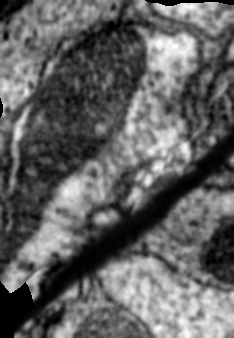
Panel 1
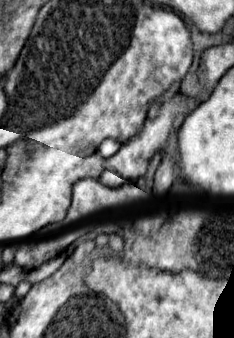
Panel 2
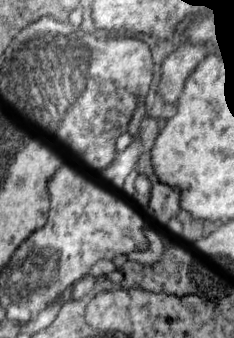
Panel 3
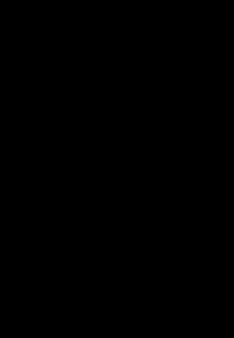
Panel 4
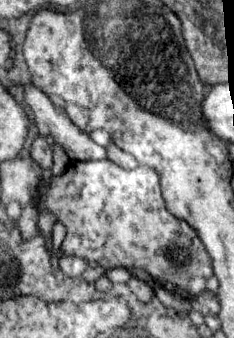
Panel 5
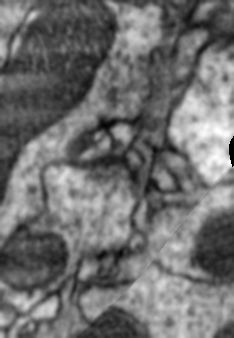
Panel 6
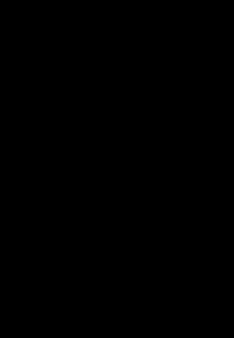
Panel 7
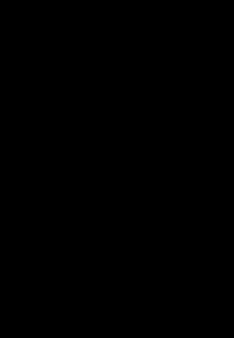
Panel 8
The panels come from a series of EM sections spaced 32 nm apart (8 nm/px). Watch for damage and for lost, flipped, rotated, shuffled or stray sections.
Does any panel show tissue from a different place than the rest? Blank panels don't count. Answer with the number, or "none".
none

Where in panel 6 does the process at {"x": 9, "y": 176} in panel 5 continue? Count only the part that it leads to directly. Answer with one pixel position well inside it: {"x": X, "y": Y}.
{"x": 176, "y": 163}

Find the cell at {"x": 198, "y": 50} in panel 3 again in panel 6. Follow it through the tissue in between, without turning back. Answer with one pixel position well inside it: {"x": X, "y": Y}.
{"x": 190, "y": 44}

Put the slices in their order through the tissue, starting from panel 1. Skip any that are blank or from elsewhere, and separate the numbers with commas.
1, 6, 3, 2, 5

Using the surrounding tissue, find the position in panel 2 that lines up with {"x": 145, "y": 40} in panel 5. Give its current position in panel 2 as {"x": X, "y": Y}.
{"x": 70, "y": 37}

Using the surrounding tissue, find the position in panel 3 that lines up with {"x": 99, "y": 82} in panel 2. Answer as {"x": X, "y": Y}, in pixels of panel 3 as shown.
{"x": 59, "y": 125}

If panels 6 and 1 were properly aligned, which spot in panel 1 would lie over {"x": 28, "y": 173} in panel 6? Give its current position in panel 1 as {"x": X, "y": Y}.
{"x": 73, "y": 215}

